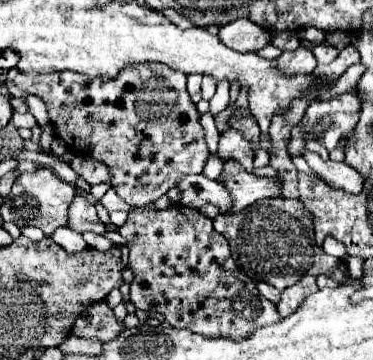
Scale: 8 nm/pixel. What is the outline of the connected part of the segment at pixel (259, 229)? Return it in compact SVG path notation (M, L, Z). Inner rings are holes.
M263 199L255 205L243 209L241 213L231 215L217 215L213 219L213 227L217 233L221 233L231 249L233 259L245 275L251 279L261 279L279 291L285 287L297 283L303 275L327 275L343 285L351 283L351 277L347 273L347 265L343 259L327 255L317 243L313 235L313 221L309 211L299 199ZM245 235L245 237L241 237Z

